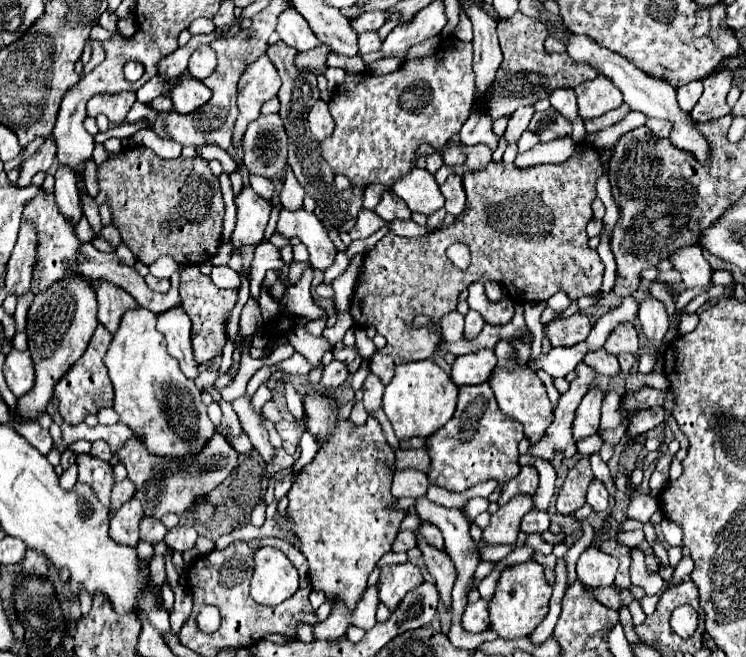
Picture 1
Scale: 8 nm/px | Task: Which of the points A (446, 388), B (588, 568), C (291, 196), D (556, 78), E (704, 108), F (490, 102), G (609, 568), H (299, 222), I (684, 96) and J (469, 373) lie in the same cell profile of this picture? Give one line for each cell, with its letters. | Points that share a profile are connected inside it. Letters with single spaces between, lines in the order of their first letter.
A
B G
C
D F
E
H
I
J

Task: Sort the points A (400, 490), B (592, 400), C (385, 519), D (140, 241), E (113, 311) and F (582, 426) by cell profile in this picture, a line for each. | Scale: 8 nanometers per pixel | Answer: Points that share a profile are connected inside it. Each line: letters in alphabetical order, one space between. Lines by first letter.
A
B F
C
D
E

